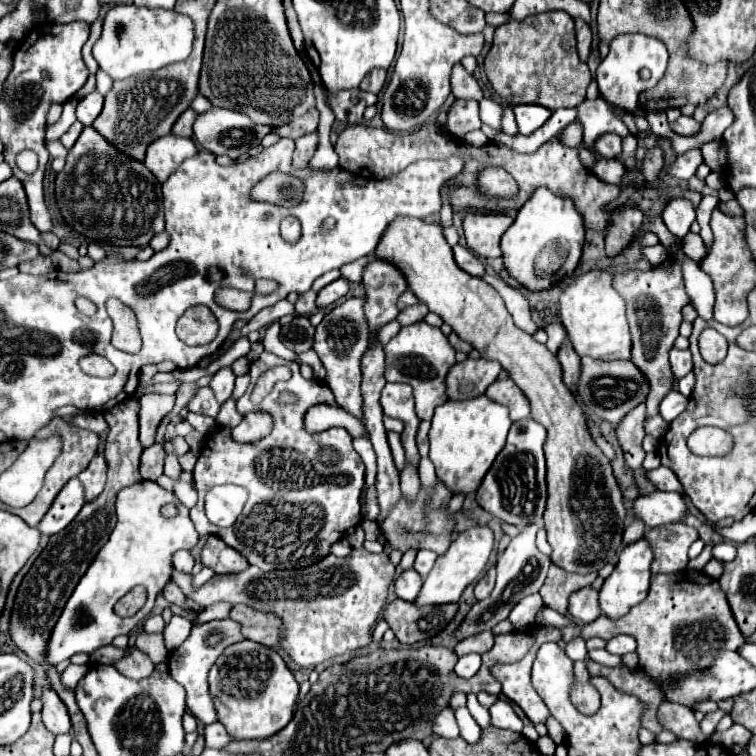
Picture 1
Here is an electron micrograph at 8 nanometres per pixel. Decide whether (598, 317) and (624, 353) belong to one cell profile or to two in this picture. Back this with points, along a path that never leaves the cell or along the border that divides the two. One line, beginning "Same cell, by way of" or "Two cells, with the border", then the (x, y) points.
Same cell, by way of (613, 332)

